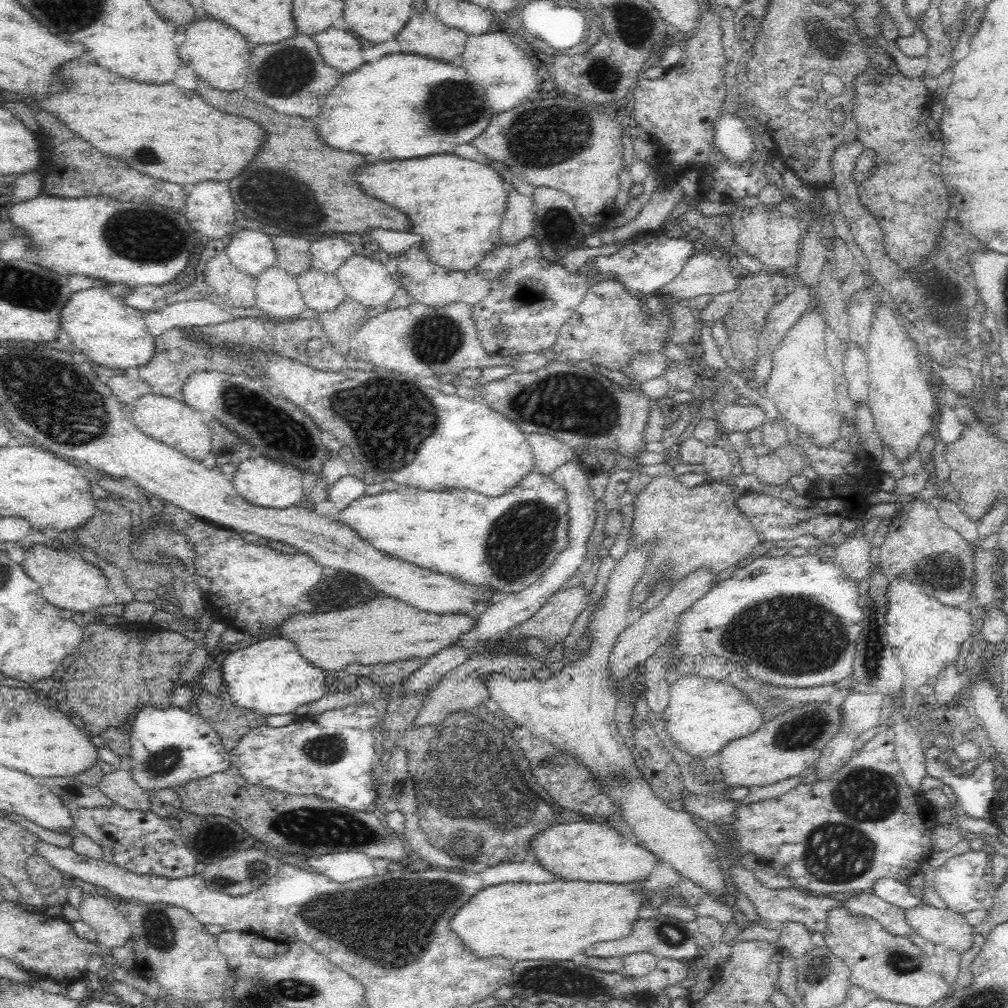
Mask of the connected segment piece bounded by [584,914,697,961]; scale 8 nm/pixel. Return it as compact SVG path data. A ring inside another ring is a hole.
M659 914L655 918L637 919L632 931L624 938L597 942L584 954L589 957L623 957L634 953L650 953L656 958L674 958L677 961L693 961L696 957L696 940L693 936L693 925L686 920L678 920L672 915Z

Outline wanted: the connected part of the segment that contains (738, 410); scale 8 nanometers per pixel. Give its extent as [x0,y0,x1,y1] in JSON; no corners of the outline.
[720,406,769,432]

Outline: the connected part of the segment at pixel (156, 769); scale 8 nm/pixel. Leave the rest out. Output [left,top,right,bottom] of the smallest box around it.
[119,706,232,794]

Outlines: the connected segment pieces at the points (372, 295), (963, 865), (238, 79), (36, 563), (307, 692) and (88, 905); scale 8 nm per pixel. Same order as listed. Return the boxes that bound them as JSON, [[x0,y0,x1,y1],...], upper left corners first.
[[336,254,399,308],[933,851,991,915],[178,20,250,93],[22,544,111,613],[220,638,333,717],[79,894,131,951]]

